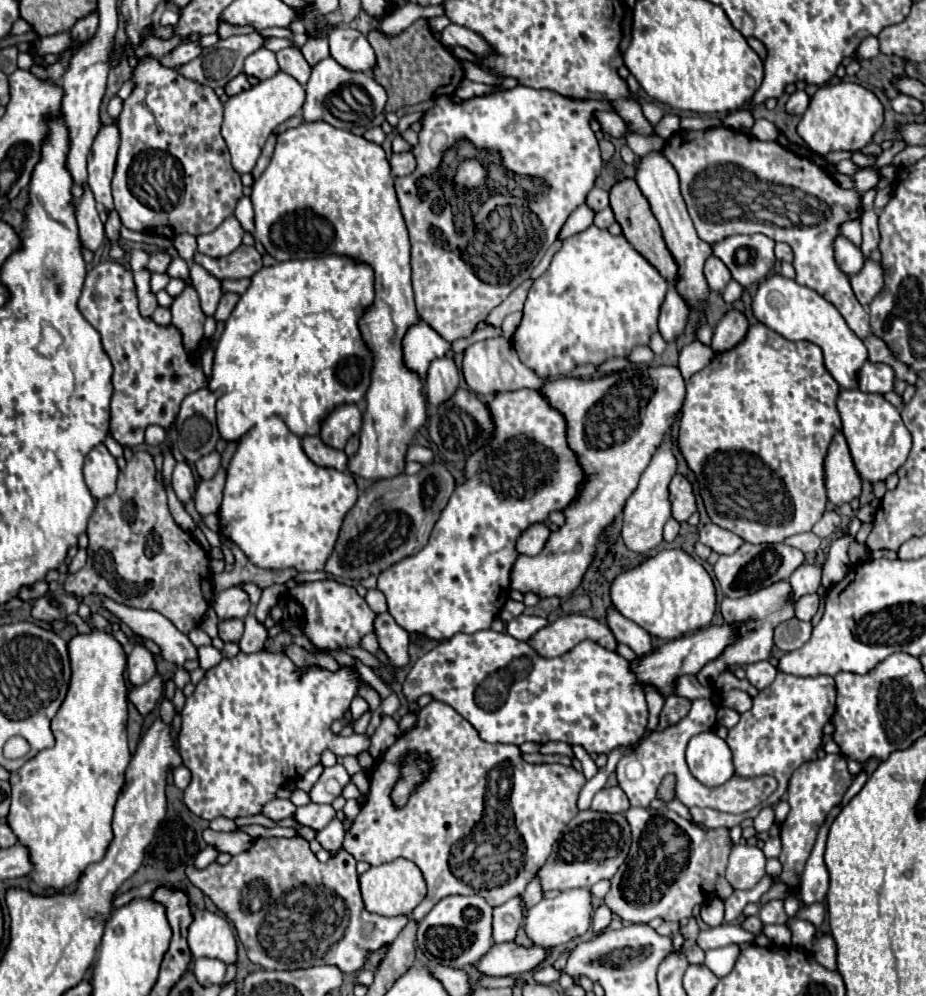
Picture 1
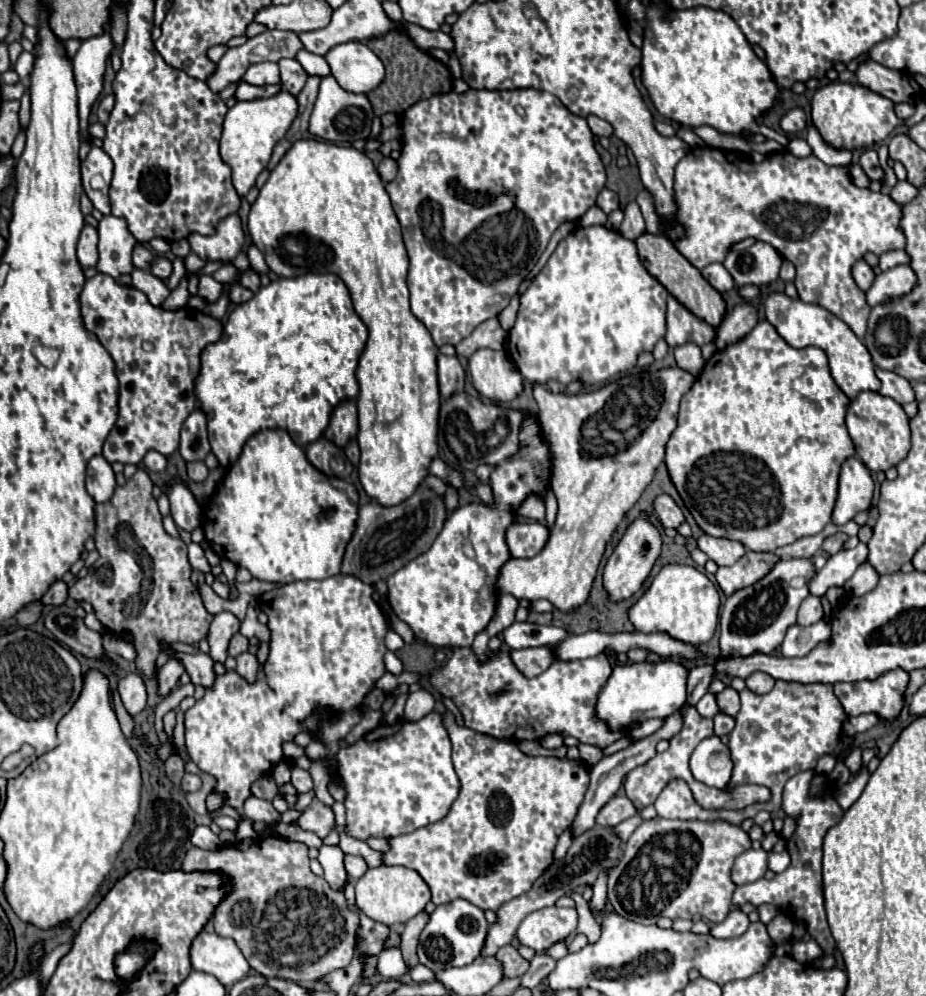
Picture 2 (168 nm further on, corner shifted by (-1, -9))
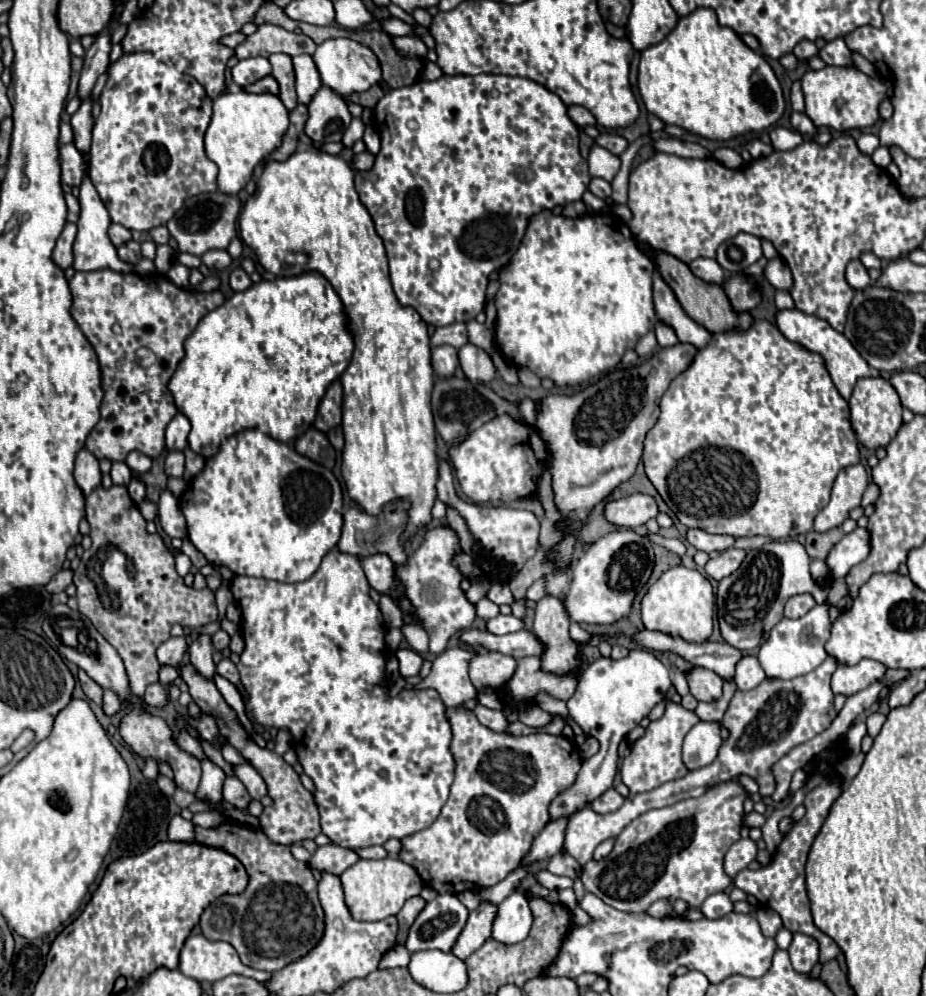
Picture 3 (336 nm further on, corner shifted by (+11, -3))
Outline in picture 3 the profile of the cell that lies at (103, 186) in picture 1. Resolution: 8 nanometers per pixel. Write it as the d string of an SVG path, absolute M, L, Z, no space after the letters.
M73 143L61 145L61 181L69 187L81 185L83 177L87 175L89 155L81 155Z

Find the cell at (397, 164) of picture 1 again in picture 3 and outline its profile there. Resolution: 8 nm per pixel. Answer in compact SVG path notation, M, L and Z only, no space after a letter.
M363 151L359 155L353 155L351 169L355 169L355 171L367 171L367 169L373 167L373 161L375 161L375 157L369 151Z

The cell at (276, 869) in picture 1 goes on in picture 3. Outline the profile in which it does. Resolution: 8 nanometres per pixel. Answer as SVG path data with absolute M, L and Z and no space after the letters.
M233 821L211 829L195 825L195 839L229 851L249 873L249 885L241 895L221 895L203 911L199 925L209 941L231 943L245 965L269 973L283 969L319 943L325 921L317 897L317 881L309 865L291 855L291 847L269 841L261 829Z

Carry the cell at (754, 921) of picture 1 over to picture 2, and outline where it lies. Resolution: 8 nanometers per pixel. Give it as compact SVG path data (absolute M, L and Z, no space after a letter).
M733 909L723 923L717 923L711 927L711 935L717 939L731 939L731 937L741 937L745 929L749 929L751 921L741 909Z

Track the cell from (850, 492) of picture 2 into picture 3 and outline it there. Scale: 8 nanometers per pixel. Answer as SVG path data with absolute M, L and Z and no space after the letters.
M851 465L843 469L833 483L831 501L815 517L813 529L817 533L823 533L833 527L841 527L843 521L849 517L849 511L861 503L867 485L869 485L869 477L863 465Z

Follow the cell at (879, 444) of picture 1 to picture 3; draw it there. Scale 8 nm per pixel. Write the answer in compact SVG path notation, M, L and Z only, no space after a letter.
M885 377L859 379L855 383L853 395L849 399L849 409L851 409L851 425L853 425L857 439L859 439L859 443L863 443L869 449L885 447L897 435L897 431L903 423L901 421L903 407L901 407L899 395Z

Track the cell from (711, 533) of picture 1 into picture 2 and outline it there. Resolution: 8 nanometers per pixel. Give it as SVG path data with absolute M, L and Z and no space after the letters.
M701 535L697 539L697 545L717 565L733 565L739 557L745 555L745 547L739 541L731 541L731 539L717 539L711 535Z

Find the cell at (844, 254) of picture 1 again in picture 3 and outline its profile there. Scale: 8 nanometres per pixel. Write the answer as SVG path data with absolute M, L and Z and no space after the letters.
M859 259L849 261L849 267L845 269L845 279L853 289L865 289L869 285L869 273Z

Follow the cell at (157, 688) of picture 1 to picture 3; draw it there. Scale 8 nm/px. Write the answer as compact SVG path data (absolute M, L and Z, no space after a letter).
M171 637L171 639L167 639L167 641L157 649L157 659L159 659L161 665L179 667L185 651L187 651L187 641L185 641L185 637Z

